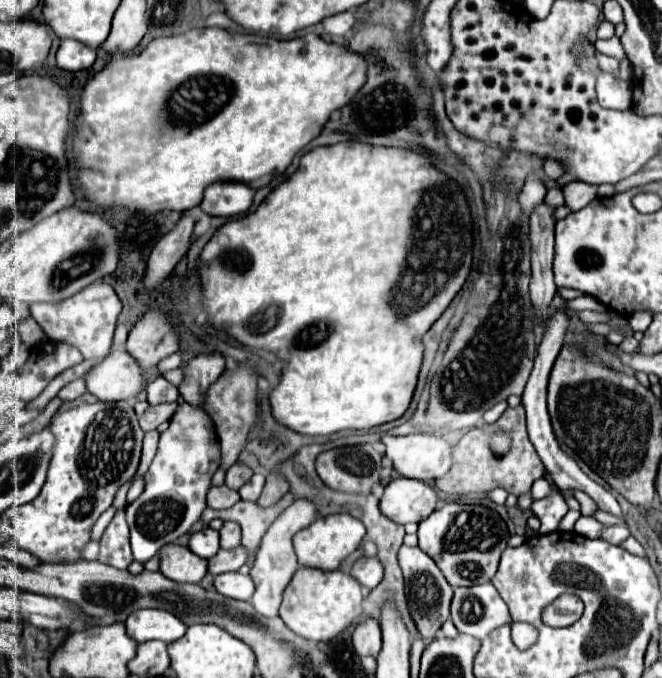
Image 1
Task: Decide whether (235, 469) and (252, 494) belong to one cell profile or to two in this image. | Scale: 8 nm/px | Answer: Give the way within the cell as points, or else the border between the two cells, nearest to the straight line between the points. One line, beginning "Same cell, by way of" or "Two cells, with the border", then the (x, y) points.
Two cells, with the border (238, 491), (244, 484), (246, 484), (246, 482), (248, 482), (248, 480), (250, 480), (250, 478), (255, 473)

